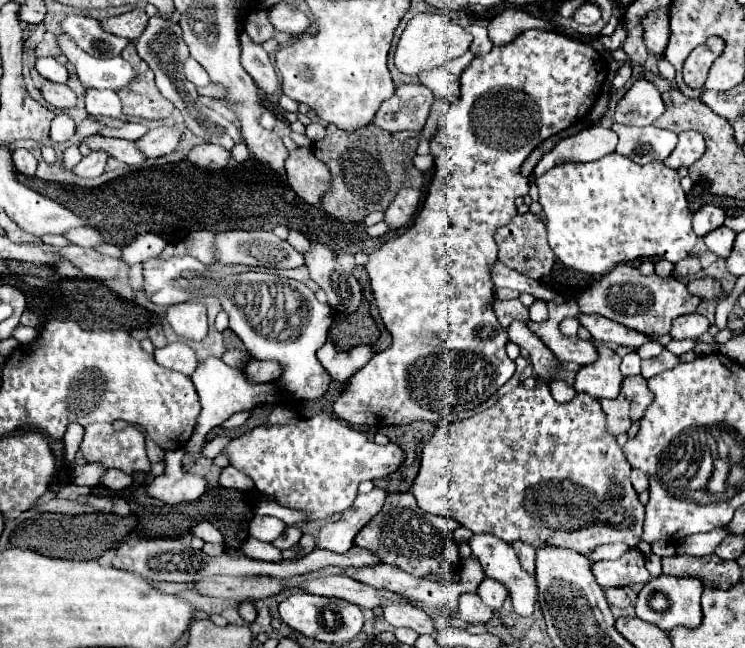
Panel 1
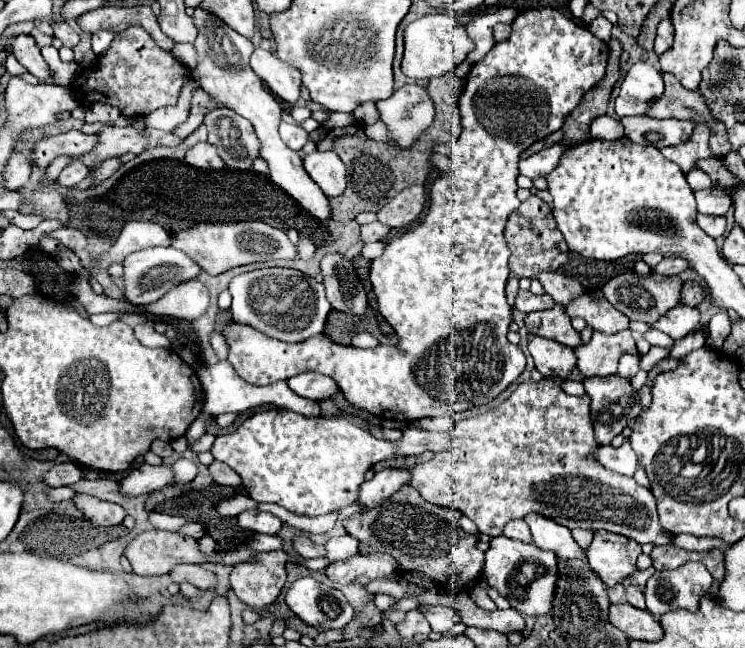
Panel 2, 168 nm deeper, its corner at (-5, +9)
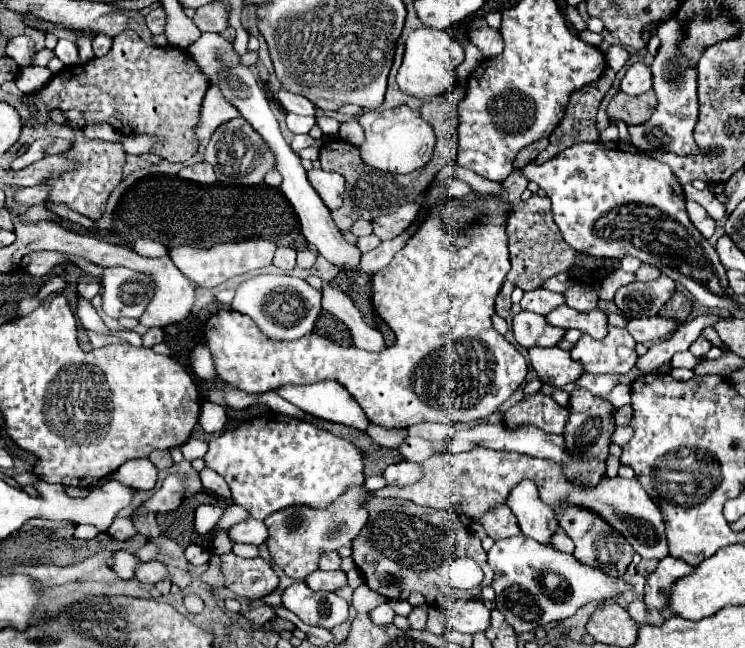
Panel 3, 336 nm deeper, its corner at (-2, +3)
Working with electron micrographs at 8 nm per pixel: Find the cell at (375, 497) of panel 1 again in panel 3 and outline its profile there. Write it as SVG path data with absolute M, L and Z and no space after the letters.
M402 460L398 464L392 464L386 468L384 478L388 484L398 484L398 486L406 486L406 484L414 484L422 478L422 466L416 462L408 462Z

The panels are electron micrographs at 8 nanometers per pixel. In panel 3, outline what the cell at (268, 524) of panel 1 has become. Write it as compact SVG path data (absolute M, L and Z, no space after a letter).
M246 518L244 522L234 524L234 526L228 530L228 536L230 536L230 540L232 540L234 544L236 544L236 542L242 542L242 544L260 546L260 544L268 538L268 530L266 530L266 526L264 526L262 520Z

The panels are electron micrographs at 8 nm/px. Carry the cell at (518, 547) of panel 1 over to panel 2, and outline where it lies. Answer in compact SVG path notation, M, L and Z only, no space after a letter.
M513 520L505 526L505 536L509 538L515 538L515 540L521 540L521 542L527 542L531 544L533 538L531 538L531 532L529 532L529 526L525 524L525 520Z

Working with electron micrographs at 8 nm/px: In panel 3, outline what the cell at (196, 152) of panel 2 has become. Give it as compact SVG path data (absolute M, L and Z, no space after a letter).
M200 162L200 164L194 164L194 166L182 168L180 178L190 180L190 182L198 182L198 184L214 184L216 174L214 174L212 166L206 166L204 162Z

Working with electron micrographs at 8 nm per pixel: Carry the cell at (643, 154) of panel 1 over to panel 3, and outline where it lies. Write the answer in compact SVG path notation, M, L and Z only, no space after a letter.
M676 18L658 26L656 34L662 40L662 48L654 56L654 62L650 68L654 76L654 92L658 98L658 106L654 108L654 114L650 116L648 122L628 128L632 136L632 144L642 152L662 150L662 152L674 152L677 155L711 154L711 151L701 151L692 138L692 130L698 118L698 94L696 94L698 82L696 82L696 70L690 68L688 58L678 48L682 30Z

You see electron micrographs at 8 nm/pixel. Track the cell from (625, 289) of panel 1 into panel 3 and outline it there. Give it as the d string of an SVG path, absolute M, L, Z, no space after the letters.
M662 274L652 282L632 282L628 286L622 286L616 292L614 302L626 318L656 316L658 310L674 294L674 288L674 280Z

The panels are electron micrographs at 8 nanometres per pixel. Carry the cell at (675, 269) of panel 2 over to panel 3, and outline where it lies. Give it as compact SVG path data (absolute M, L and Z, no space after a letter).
M642 264L642 266L636 270L634 276L636 276L636 280L646 282L646 280L654 280L654 278L658 278L658 276L660 276L660 270L654 268L654 266L650 266L650 264Z

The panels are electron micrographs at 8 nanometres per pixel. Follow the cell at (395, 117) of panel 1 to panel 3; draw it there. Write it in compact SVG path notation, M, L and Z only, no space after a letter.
M400 106L394 110L384 112L368 112L358 118L366 138L358 146L362 160L378 170L384 172L396 172L396 174L408 174L418 168L422 168L434 152L434 132L432 128L420 118L418 112L410 110L408 106Z

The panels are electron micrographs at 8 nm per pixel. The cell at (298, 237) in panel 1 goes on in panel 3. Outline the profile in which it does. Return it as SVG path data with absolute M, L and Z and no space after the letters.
M310 248L300 250L298 252L298 268L312 268L316 262L316 256L318 256L316 250L310 250Z

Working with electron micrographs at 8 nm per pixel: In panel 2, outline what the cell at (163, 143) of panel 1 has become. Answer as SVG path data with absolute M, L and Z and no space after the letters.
M133 126L103 128L99 136L101 136L101 144L97 144L97 148L89 152L89 156L77 158L83 164L89 164L89 168L97 160L107 160L107 158L123 156L123 154L141 154L147 148L147 140L149 140L147 128L137 130Z

